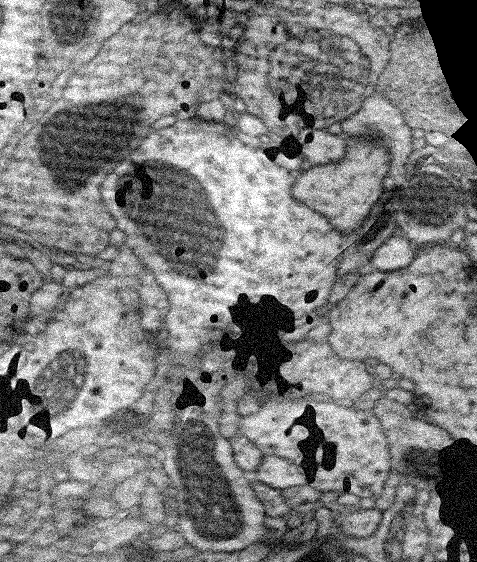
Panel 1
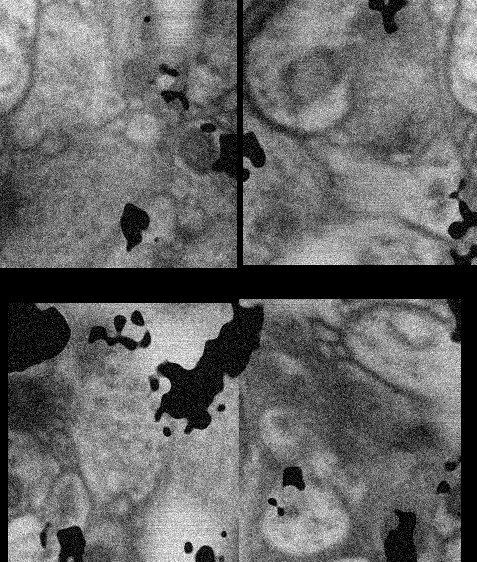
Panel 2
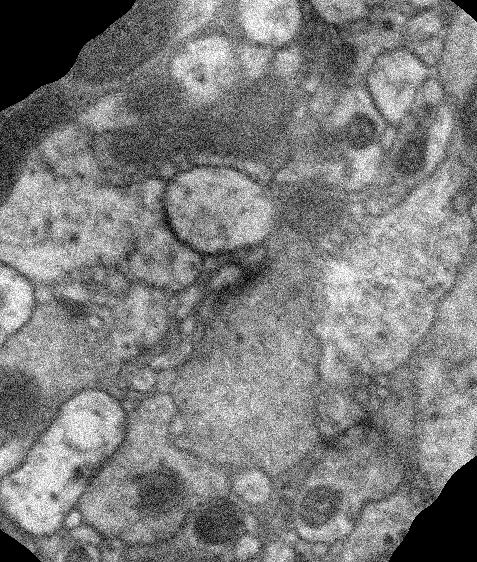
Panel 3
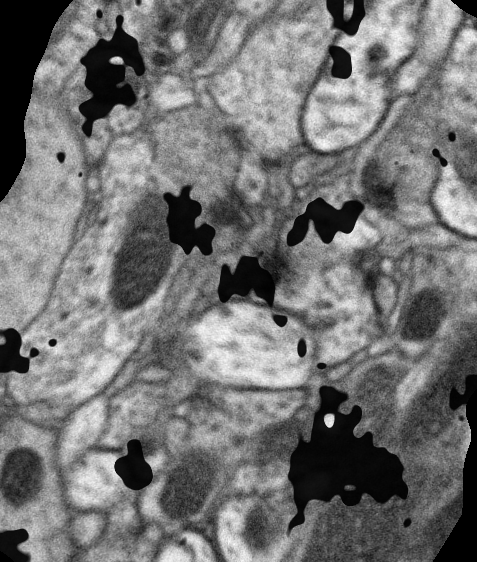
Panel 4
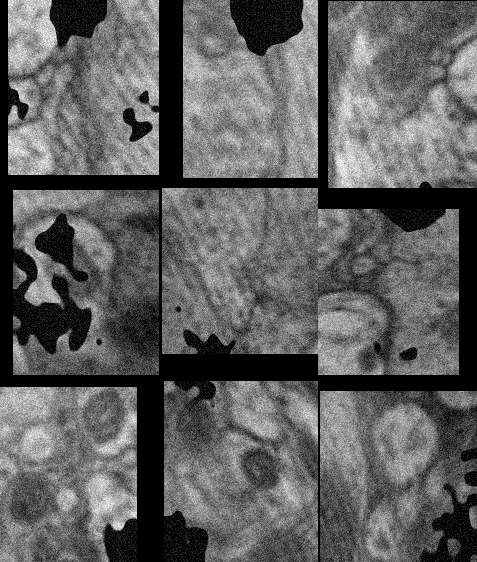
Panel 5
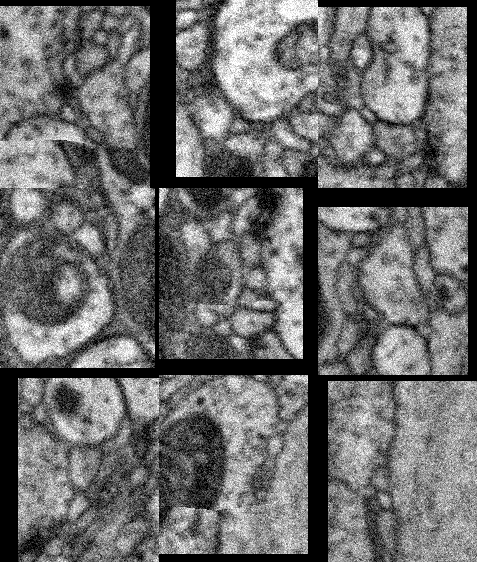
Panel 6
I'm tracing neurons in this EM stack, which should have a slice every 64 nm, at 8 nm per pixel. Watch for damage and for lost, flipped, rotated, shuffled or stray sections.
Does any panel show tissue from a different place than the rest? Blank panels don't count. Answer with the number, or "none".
1

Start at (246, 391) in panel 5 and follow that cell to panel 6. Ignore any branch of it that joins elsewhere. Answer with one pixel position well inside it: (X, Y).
(399, 355)

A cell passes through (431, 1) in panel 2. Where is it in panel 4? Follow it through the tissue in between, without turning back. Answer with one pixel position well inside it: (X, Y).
(410, 78)

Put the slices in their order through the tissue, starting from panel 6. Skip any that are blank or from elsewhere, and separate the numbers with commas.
6, 4, 2, 5, 3

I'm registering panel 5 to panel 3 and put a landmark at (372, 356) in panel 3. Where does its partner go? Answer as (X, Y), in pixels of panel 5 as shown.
(237, 253)

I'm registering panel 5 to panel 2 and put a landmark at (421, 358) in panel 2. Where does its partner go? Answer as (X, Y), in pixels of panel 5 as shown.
(28, 20)

